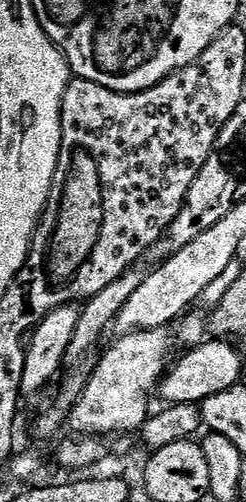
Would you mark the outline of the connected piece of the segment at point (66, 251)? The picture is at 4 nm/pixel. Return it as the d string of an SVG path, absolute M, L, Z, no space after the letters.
M79 156L73 163L69 181L66 186L59 191L58 201L62 212L56 222L57 236L54 238L53 257L51 258L50 276L54 279L69 281L77 275L78 269L91 256L94 247L99 239L102 219L103 205L99 200L97 180L97 170L89 157Z

